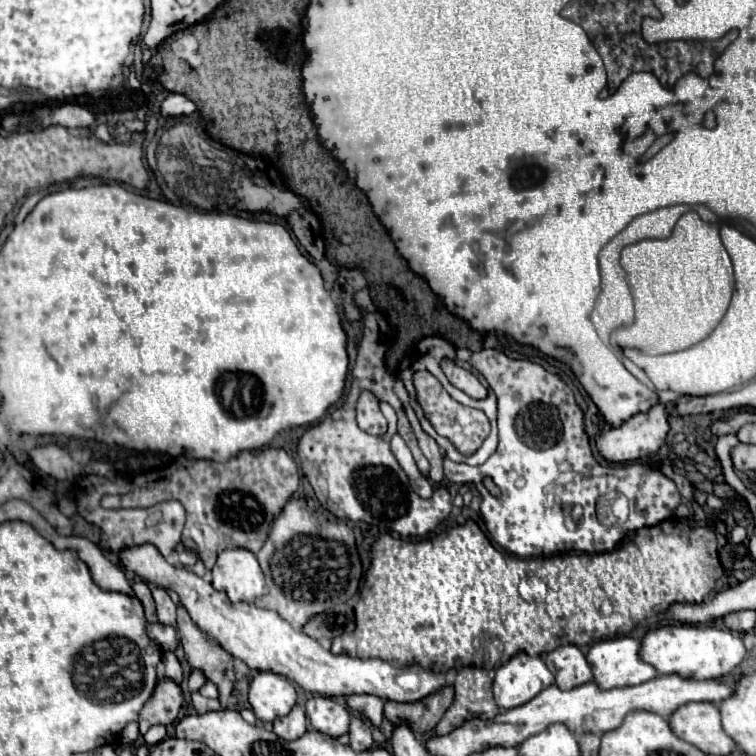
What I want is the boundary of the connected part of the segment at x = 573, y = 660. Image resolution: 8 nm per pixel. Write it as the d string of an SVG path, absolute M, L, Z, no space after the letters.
M566 644L566 646L560 646L552 652L548 652L546 666L552 670L552 664L554 664L556 686L560 690L572 690L594 678L592 668L588 666L586 656L578 650L578 646Z

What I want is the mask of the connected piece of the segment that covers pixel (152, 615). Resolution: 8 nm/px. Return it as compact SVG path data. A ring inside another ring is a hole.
M138 580L138 582L132 584L132 590L134 590L136 598L138 598L138 600L142 602L142 606L144 606L146 620L148 620L148 622L156 622L156 620L158 620L158 618L156 618L156 608L154 608L154 600L152 600L152 594L150 594L148 584Z

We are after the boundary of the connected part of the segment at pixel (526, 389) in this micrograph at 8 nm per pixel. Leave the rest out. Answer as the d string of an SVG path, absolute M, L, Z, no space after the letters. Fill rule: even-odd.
M456 350L458 360L470 362L492 386L498 396L498 434L500 444L498 450L484 462L482 466L454 464L444 458L444 476L448 482L472 482L482 494L482 516L488 534L508 552L520 558L536 558L536 556L552 556L556 552L608 552L616 548L616 540L610 538L610 528L600 524L596 518L596 502L602 492L614 490L624 494L630 502L630 516L620 526L624 532L638 530L644 526L658 524L672 516L672 510L680 504L680 492L676 484L660 474L658 470L640 466L640 464L624 464L624 466L600 466L592 458L590 442L584 432L582 412L574 400L572 390L556 376L546 372L540 364L528 360L510 360L506 354L498 350ZM490 476L494 484L500 488L500 498L492 498L488 490L482 486L482 478Z

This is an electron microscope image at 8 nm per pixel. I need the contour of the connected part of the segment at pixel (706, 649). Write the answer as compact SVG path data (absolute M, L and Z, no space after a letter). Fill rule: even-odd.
M664 626L652 630L642 640L644 650L640 656L644 662L652 664L658 674L680 674L684 678L722 678L732 672L746 656L746 648L742 640L726 628L714 626Z

